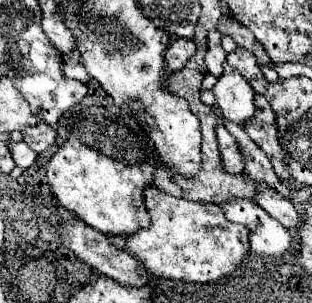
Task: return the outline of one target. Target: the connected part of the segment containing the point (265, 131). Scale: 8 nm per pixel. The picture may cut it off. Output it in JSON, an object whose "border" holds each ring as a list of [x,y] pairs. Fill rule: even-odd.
{"border":[[[254,95],[254,101],[256,101],[256,115],[252,121],[244,125],[244,131],[272,161],[274,171],[280,177],[280,181],[288,181],[292,175],[286,171],[286,153],[282,151],[278,143],[278,135],[276,135],[278,125],[274,119],[274,111],[270,103],[266,103],[264,95]]]}

